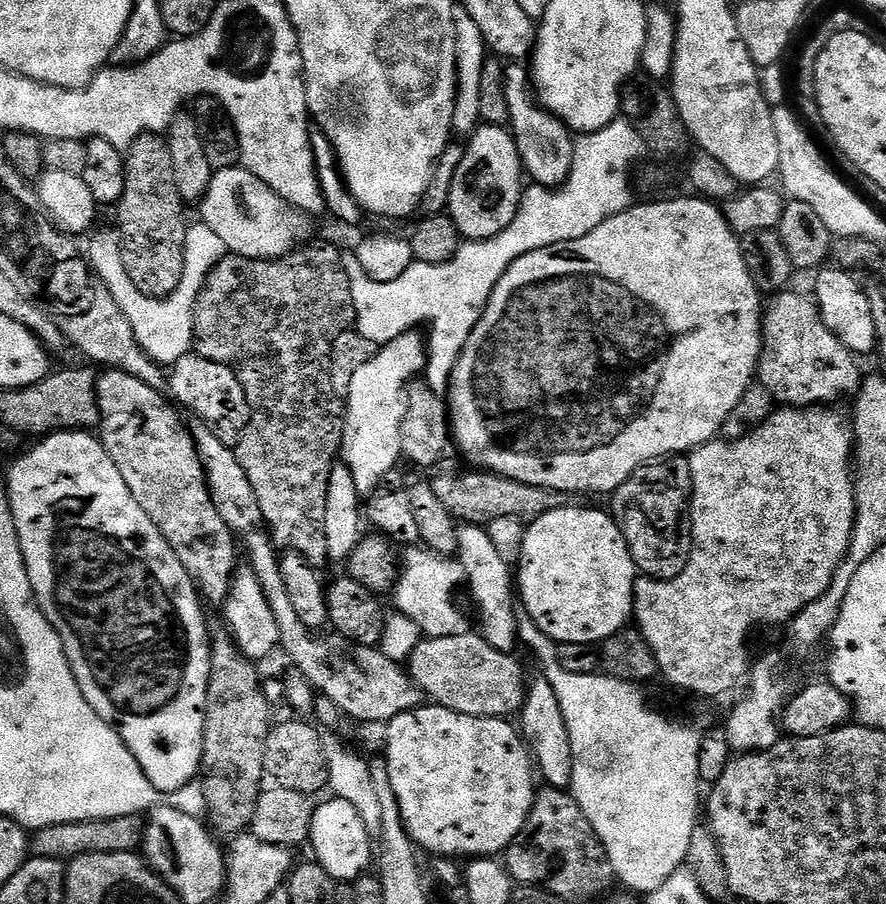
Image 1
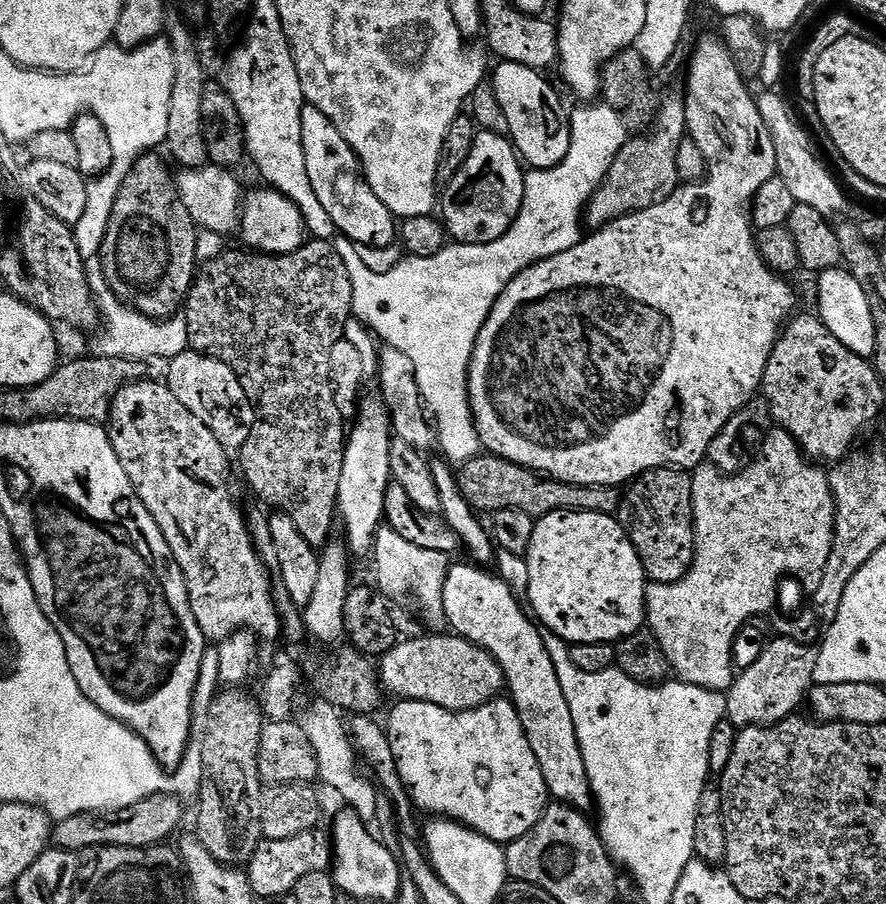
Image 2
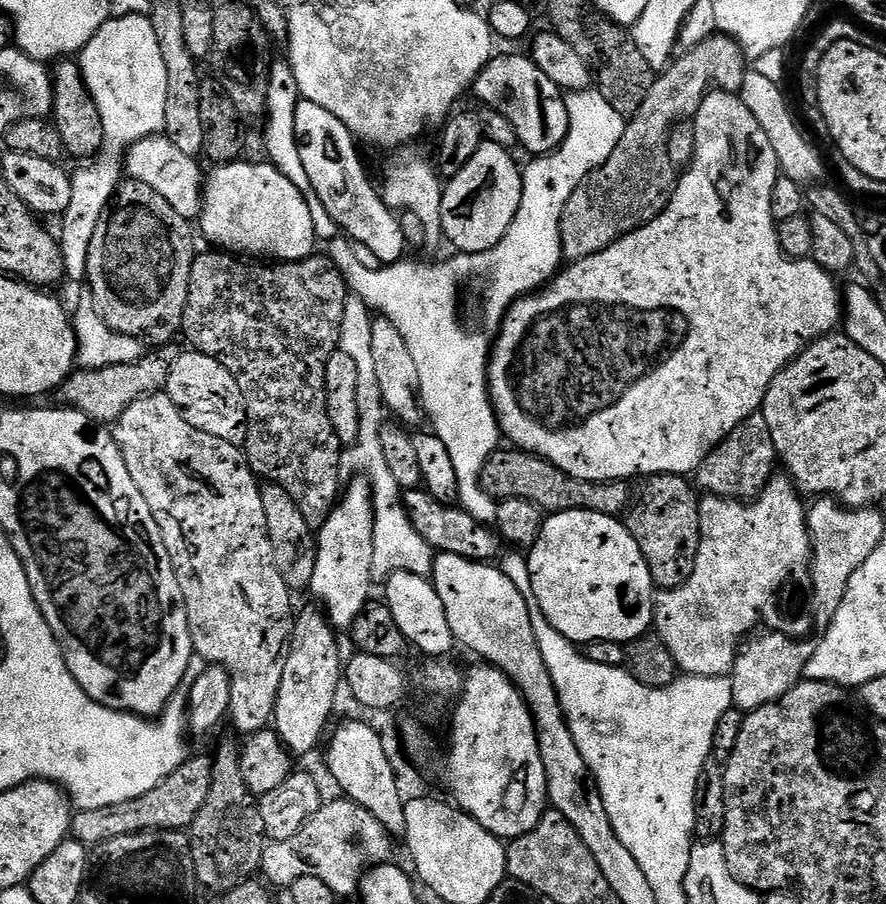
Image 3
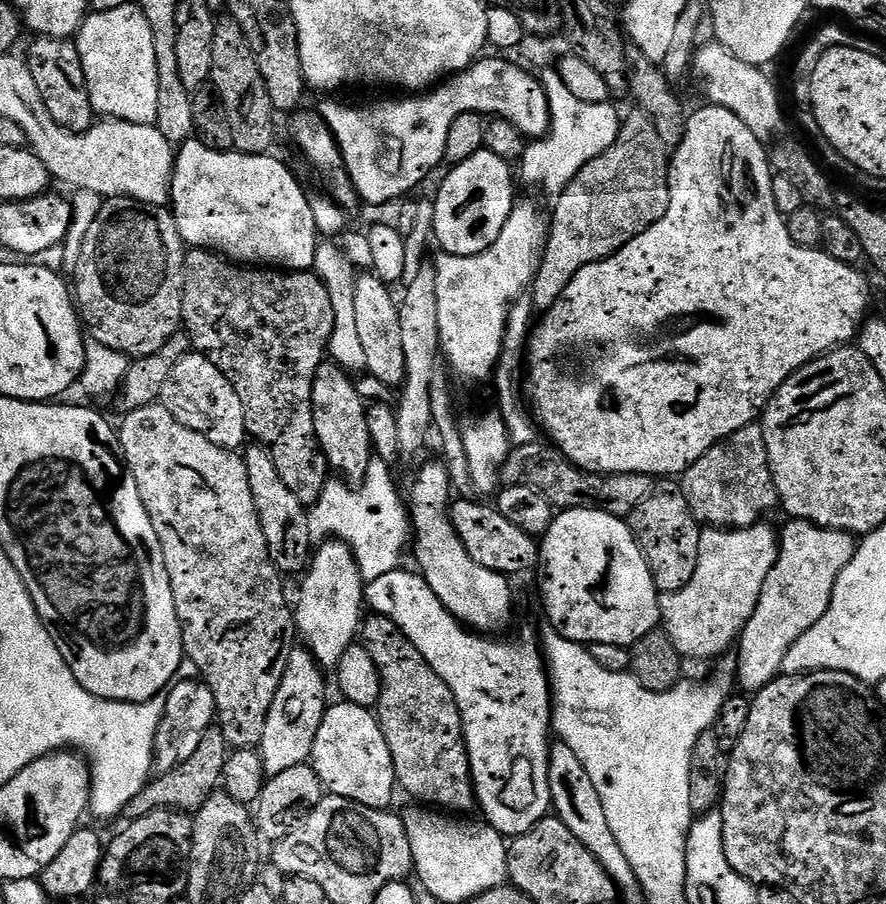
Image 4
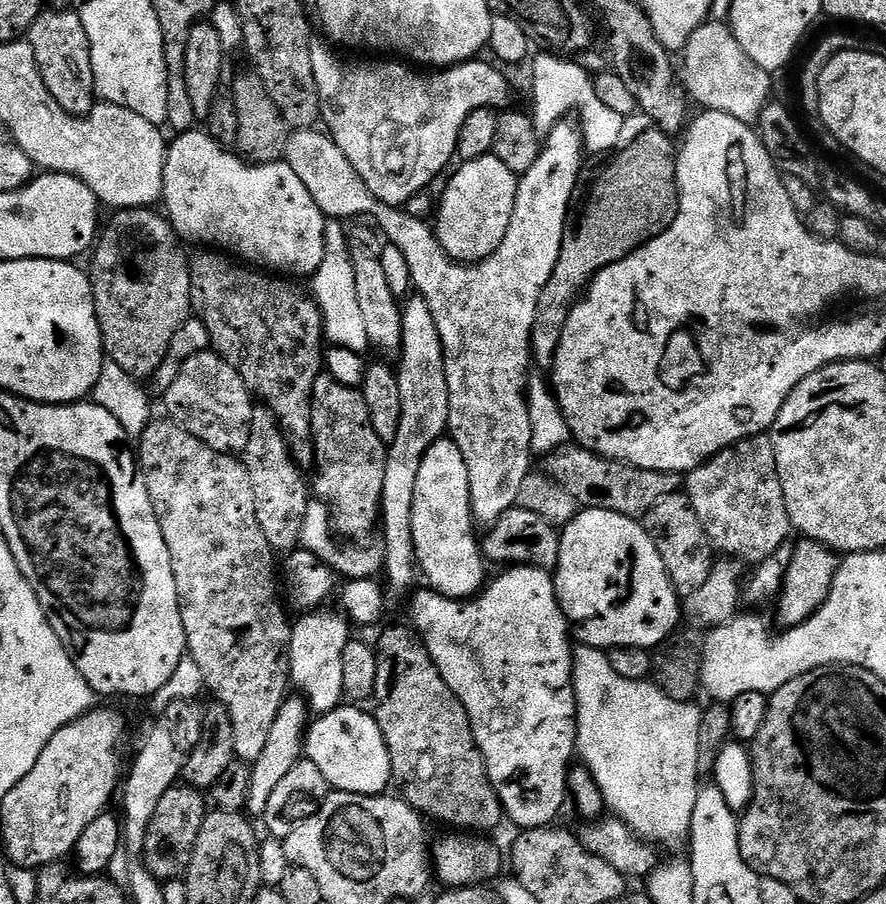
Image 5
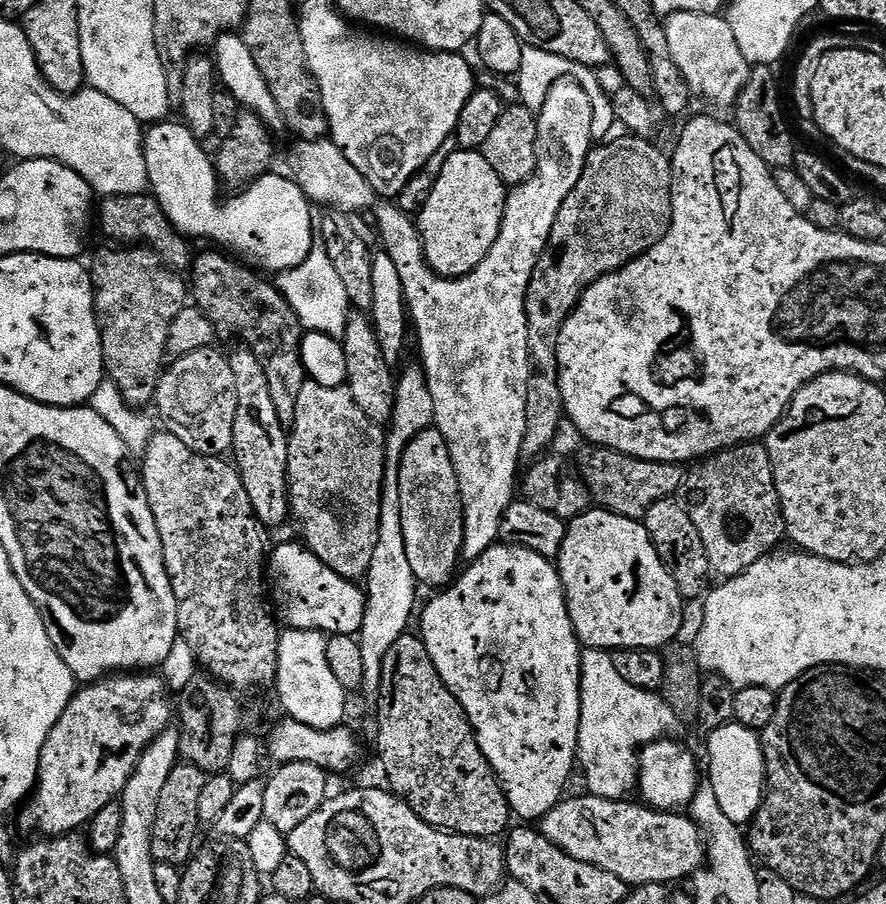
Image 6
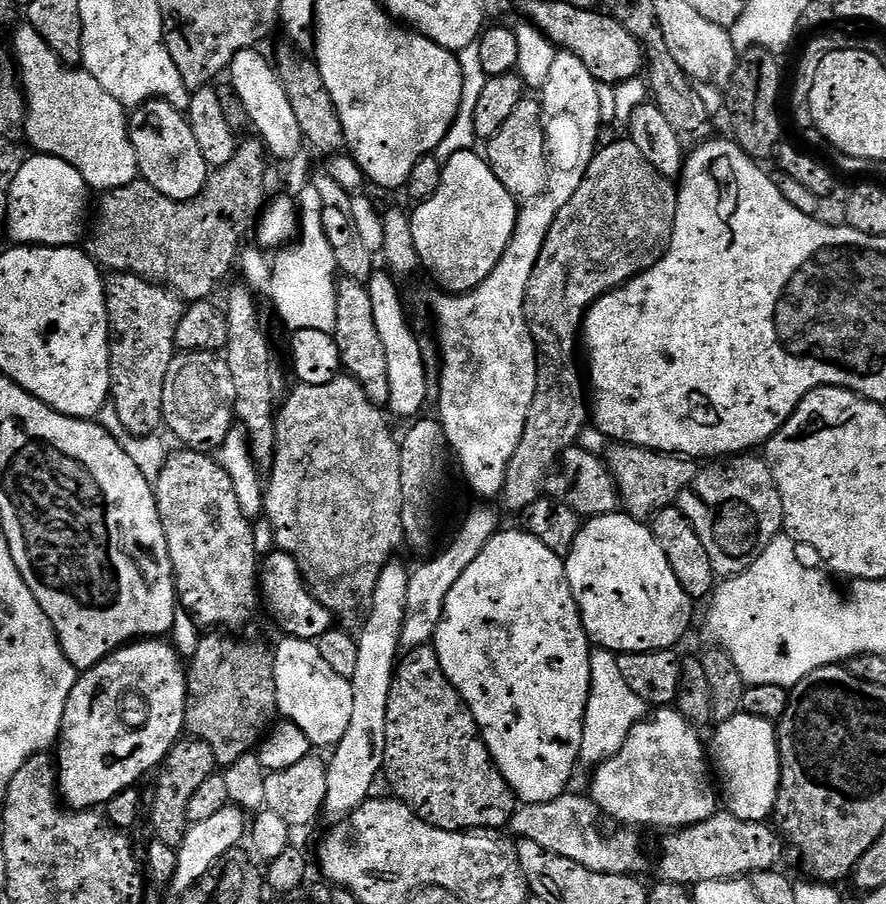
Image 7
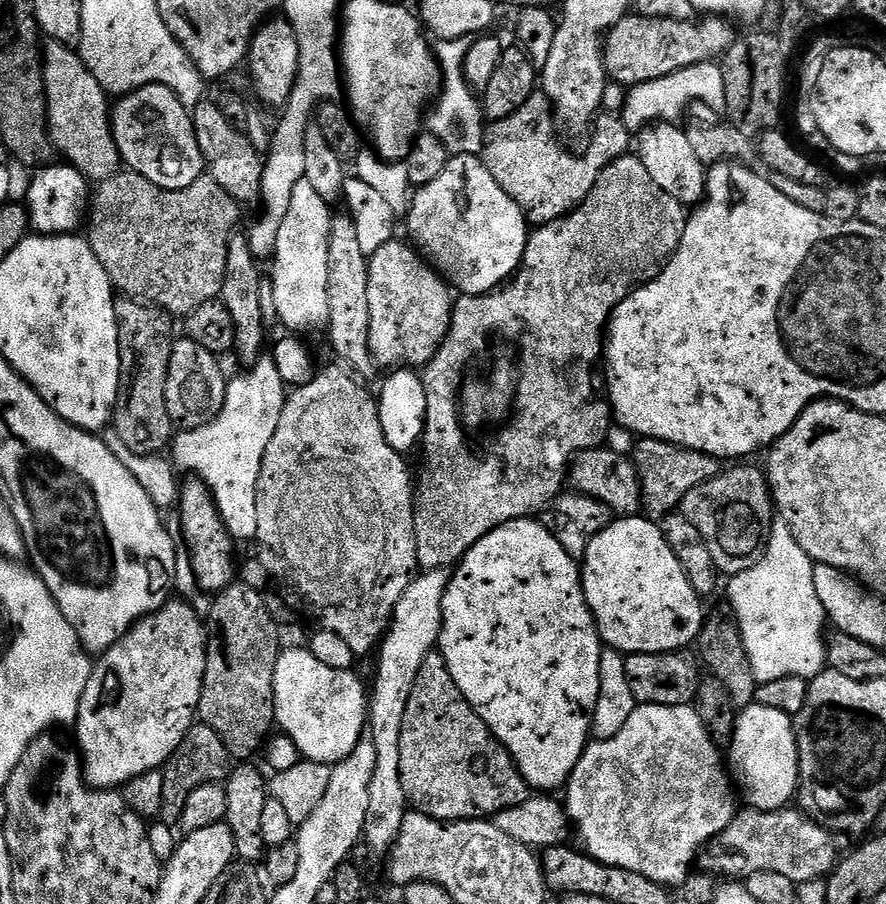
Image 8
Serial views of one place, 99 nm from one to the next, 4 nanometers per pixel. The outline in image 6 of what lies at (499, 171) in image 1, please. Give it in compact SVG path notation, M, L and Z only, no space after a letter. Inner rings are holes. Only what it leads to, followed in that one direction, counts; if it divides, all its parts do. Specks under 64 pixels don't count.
M459 150L450 155L441 172L435 173L433 193L430 200L418 215L420 240L424 243L424 256L430 267L450 280L457 280L459 276L470 274L484 261L486 254L494 246L504 221L504 201L506 199L506 185L498 174L486 162L486 158L476 150Z

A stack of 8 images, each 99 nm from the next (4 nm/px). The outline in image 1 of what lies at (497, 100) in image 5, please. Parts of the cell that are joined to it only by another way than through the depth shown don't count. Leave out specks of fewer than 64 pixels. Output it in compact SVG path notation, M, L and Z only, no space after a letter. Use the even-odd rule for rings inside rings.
M512 66L506 72L506 102L510 106L510 131L516 139L521 165L529 177L543 188L558 188L568 180L574 166L574 150L576 140L573 133L559 120L553 112L549 112L538 99L531 87L519 88L520 79L525 79L526 72L520 66Z

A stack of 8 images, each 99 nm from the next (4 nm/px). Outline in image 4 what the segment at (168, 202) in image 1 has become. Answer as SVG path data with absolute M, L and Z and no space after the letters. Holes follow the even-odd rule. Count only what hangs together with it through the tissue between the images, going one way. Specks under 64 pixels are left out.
M128 196L107 197L98 214L98 222L90 226L90 234L86 234L86 242L82 242L80 261L74 269L74 299L83 323L90 329L91 339L129 358L149 356L162 350L175 332L181 331L184 322L185 255L183 236L176 218L167 207L144 204Z

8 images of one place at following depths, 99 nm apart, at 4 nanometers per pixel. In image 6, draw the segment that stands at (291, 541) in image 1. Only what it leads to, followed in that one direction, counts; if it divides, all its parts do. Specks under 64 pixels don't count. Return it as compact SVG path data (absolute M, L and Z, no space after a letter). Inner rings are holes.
M223 251L197 255L190 265L190 296L195 307L202 309L216 328L217 337L237 336L262 362L266 370L266 382L270 382L270 398L274 398L274 410L282 414L295 413L298 394L306 375L300 353L302 327L290 302L259 271L248 264L237 262Z

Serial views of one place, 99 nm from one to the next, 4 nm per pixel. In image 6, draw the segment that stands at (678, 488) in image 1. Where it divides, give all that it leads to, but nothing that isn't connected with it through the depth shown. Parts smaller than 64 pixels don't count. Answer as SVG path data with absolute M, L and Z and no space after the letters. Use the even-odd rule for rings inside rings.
M676 498L656 502L644 515L642 523L650 534L666 570L670 570L680 595L688 602L692 602L695 596L703 597L709 591L708 579L713 579L714 573L710 558L706 558L706 546L702 546L702 534L698 534L698 526L694 526L683 503Z

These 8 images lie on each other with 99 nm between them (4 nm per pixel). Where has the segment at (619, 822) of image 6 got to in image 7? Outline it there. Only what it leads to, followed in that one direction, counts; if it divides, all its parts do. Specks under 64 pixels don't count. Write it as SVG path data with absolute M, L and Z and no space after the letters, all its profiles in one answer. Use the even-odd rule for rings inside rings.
M565 794L550 802L517 807L510 825L510 832L513 832L511 835L520 840L538 842L542 850L570 858L570 862L578 862L578 866L586 866L586 870L623 876L639 873L639 868L644 864L644 856L640 853L639 838L632 833L635 831L600 832L600 809L587 795L572 795ZM727 810L689 828L672 830L660 844L660 877L666 884L695 886L715 880L739 880L777 867L786 845L775 827L767 823L742 822Z

